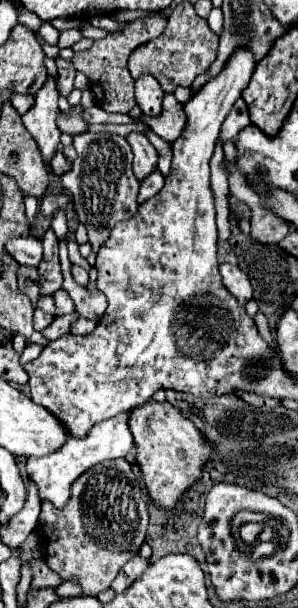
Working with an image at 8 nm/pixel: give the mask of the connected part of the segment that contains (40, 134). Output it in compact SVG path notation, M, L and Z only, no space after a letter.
M47 77L45 85L41 87L35 99L37 99L35 107L23 115L23 125L39 143L43 157L51 159L55 155L55 147L59 145L59 135L61 135L61 131L57 129L59 93L55 87L55 77Z

